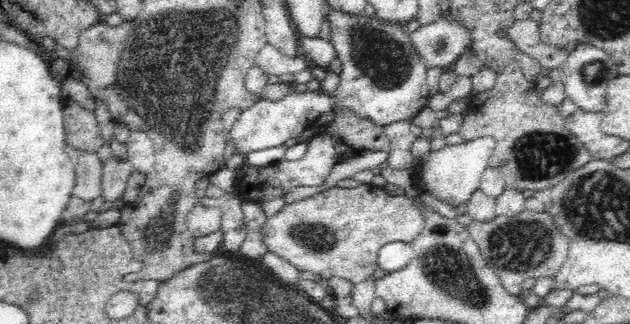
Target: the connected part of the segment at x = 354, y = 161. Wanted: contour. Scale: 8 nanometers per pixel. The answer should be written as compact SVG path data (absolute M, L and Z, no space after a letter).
M364 151L360 155L352 155L352 157L344 157L340 163L336 163L328 175L328 181L322 187L296 187L292 189L292 193L288 193L284 197L284 203L288 205L288 201L304 201L304 197L314 197L318 193L324 193L332 187L336 187L340 181L344 179L352 179L352 175L360 173L360 171L372 171L378 165L388 161L388 153L384 151Z

